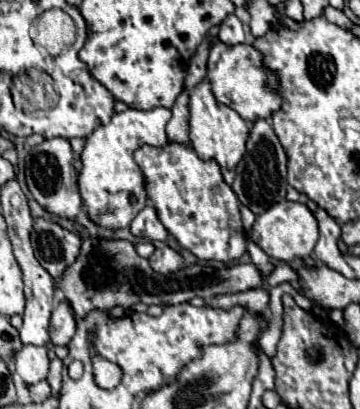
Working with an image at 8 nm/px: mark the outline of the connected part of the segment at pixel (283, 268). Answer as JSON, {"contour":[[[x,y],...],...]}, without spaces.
{"contour":[[[279,262],[275,272],[269,276],[269,286],[277,286],[281,282],[295,282],[295,280],[297,280],[297,274],[291,270],[291,266],[285,262]]]}

